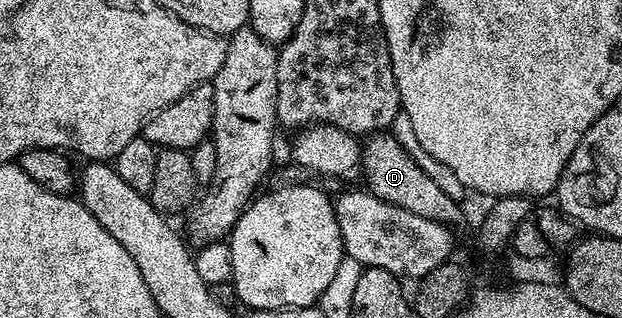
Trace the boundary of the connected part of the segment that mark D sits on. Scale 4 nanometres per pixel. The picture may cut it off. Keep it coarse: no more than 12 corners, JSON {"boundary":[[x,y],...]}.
{"boundary":[[391,132],[364,139],[359,166],[379,200],[446,224],[458,199]]}

